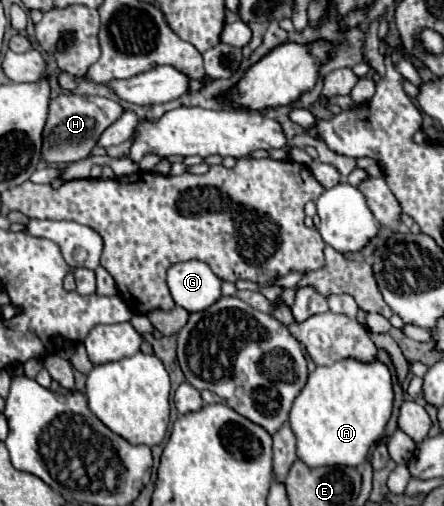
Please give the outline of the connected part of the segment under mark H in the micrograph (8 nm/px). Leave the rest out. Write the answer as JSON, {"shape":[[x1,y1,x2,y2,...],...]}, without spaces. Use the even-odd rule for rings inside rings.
{"shape":[[60,94,50,102,48,120,42,132,42,160,48,164,70,164,84,160,92,154,98,144,100,134,120,118,124,108,114,100,100,96,80,96,80,94]]}

